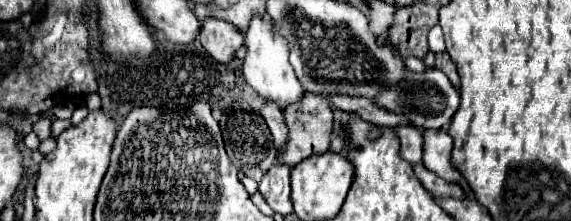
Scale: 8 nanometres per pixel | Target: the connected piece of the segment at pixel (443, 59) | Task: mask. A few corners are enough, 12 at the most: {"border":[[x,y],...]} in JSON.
{"border":[[448,52],[436,54],[436,68],[460,90],[458,68]]}

